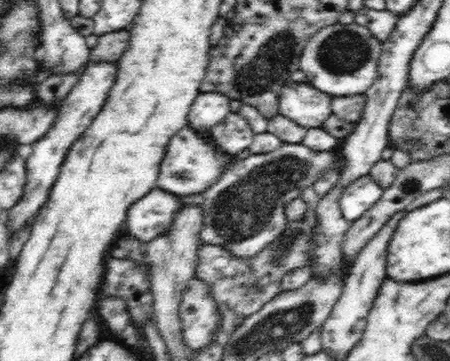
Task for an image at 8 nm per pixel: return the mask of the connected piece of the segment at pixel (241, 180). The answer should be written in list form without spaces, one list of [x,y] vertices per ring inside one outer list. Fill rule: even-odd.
[[[284,143],[272,152],[237,160],[210,188],[196,196],[182,196],[180,200],[184,205],[202,207],[200,239],[204,244],[218,245],[242,259],[249,259],[283,234],[286,204],[300,198],[302,190],[313,186],[324,172],[329,169],[340,172],[340,168],[341,160],[332,151],[318,152],[304,143]]]

